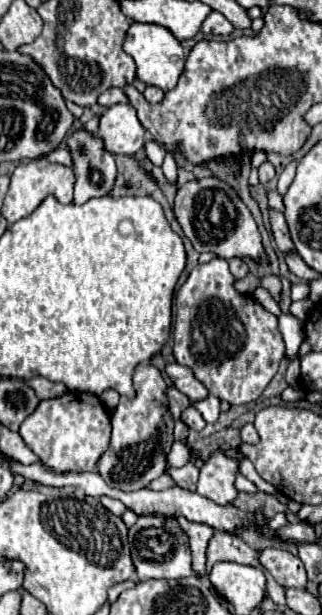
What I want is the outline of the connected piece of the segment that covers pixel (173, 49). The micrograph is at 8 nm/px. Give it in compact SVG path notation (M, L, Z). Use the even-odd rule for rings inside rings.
M133 23L123 41L123 49L133 57L135 65L137 65L137 77L145 85L153 85L163 91L171 91L177 85L177 81L185 69L185 51L181 47L181 43L175 39L175 35L169 29L165 29L161 25Z

